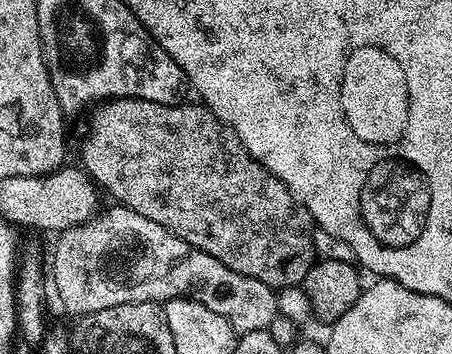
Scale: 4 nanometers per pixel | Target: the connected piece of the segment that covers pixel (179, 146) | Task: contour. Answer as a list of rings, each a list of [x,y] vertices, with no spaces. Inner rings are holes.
[[[119,97],[110,99],[96,106],[97,114],[93,117],[93,126],[89,129],[89,138],[81,149],[81,161],[85,172],[98,186],[102,185],[113,196],[112,200],[118,205],[125,205],[131,211],[151,219],[151,223],[159,223],[167,231],[171,231],[179,239],[191,243],[198,251],[207,251],[219,263],[231,267],[239,275],[247,275],[251,279],[259,279],[259,283],[267,283],[278,291],[289,286],[300,286],[304,282],[307,271],[311,271],[314,261],[318,260],[317,248],[313,245],[315,226],[313,216],[293,198],[291,191],[271,171],[267,171],[257,160],[248,153],[239,139],[239,135],[229,125],[222,123],[213,112],[206,109],[204,104],[184,105],[160,105],[134,97]]]

